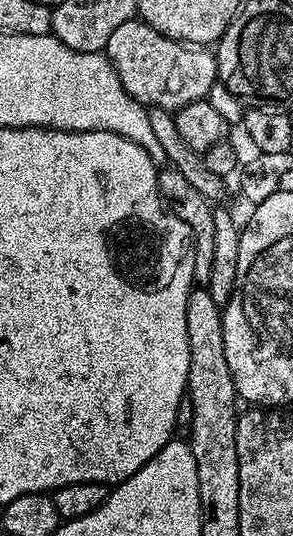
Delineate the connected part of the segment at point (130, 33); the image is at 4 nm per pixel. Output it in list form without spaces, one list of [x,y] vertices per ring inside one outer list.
[[[141,20],[126,22],[115,29],[113,36],[109,36],[105,53],[125,92],[145,107],[180,110],[185,104],[206,99],[217,81],[215,55],[210,49],[161,36],[161,32]]]

